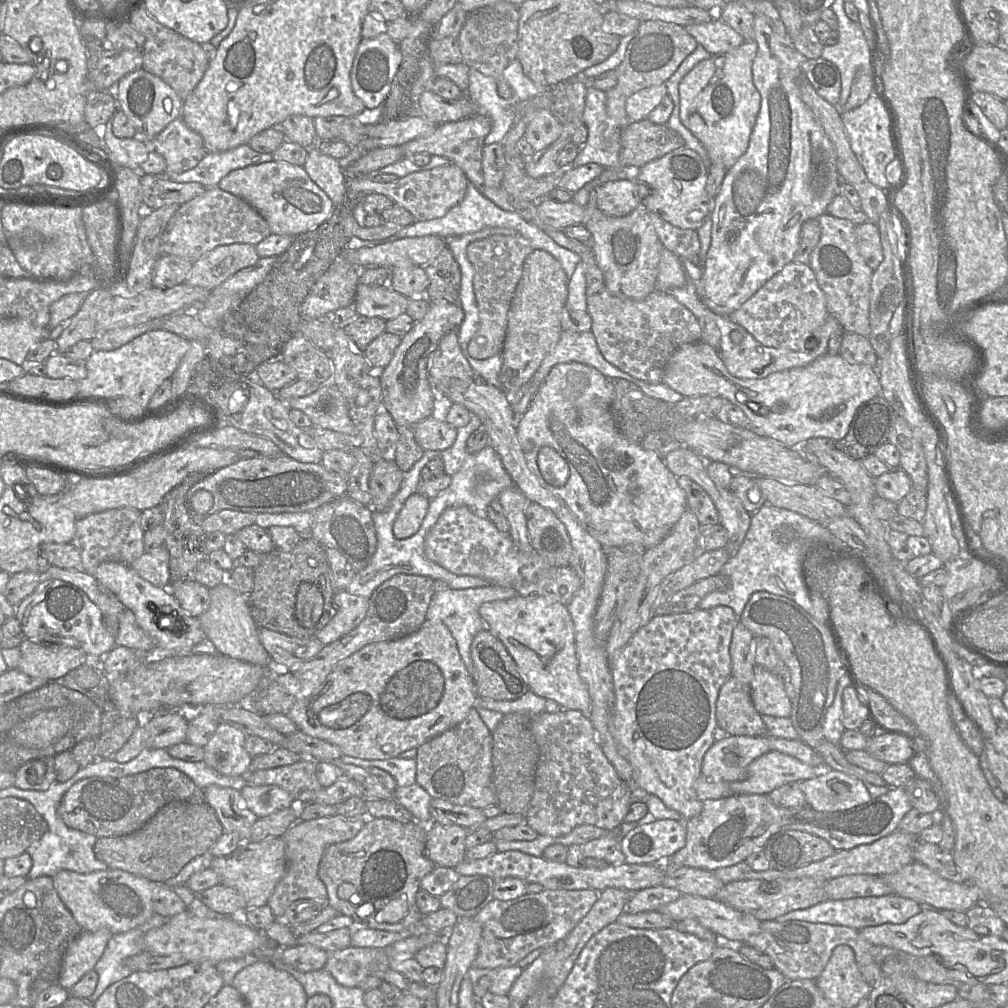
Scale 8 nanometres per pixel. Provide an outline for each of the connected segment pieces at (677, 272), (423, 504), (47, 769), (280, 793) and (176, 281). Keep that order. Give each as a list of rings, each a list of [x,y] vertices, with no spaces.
[[[662,248],[657,268],[655,290],[670,294],[674,288],[688,281],[682,261],[667,248]]]
[[[418,492],[406,500],[394,522],[393,532],[396,538],[406,539],[417,533],[427,514],[429,501]]]
[[[54,757],[31,760],[14,771],[15,787],[22,790],[45,791],[56,781]]]
[[[247,784],[240,792],[243,805],[258,818],[263,818],[291,807],[294,803],[293,797],[276,785],[254,786]]]
[[[162,254],[153,270],[152,285],[167,289],[185,283],[192,265],[193,263],[179,256]]]

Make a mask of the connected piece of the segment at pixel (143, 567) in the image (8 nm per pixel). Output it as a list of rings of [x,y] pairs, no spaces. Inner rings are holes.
[[[164,545],[149,552],[144,552],[130,566],[140,577],[151,584],[169,588],[169,554]]]

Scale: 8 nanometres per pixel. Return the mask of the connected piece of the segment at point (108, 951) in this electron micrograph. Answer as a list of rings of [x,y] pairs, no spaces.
[[[153,914],[141,926],[111,937],[94,968],[98,975],[98,981],[94,993],[89,998],[93,1004],[106,988],[132,973],[124,965],[125,959],[142,953],[145,933],[152,928],[162,926],[168,919],[167,917]]]

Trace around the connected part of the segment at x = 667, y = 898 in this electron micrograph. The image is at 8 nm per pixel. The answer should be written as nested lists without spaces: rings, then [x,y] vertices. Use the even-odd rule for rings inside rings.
[[[662,885],[641,889],[630,895],[625,912],[637,914],[656,911],[678,900],[681,895],[677,889]]]

